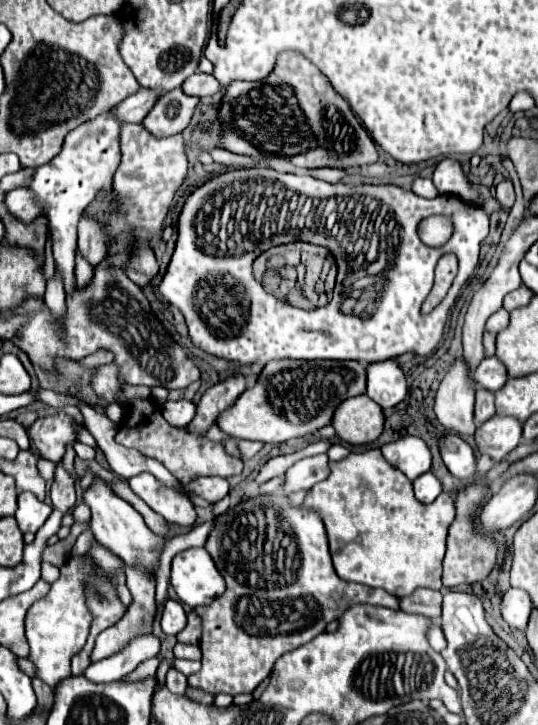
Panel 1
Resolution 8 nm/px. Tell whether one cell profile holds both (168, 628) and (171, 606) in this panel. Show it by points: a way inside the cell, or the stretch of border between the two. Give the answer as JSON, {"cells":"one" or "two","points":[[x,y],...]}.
{"cells":"one","points":[[177,625]]}

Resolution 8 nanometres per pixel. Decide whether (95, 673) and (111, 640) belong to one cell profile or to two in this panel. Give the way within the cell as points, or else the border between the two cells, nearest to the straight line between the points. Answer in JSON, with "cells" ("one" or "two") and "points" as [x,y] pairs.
{"cells":"two","points":[[91,662],[96,663],[96,661],[102,661],[106,657],[121,653],[136,639]]}

